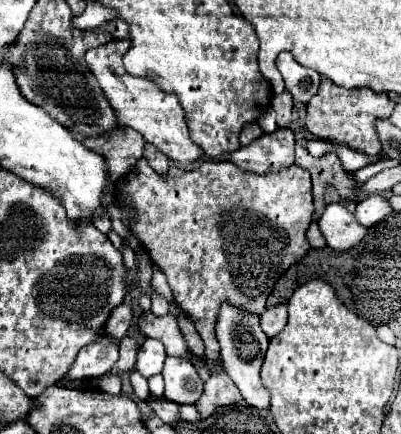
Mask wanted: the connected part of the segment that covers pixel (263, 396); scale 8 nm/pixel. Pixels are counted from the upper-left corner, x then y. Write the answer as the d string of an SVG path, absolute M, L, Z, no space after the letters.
M224 306L220 310L218 322L216 322L216 334L220 342L220 354L222 354L222 364L228 370L230 378L242 392L244 400L260 410L270 410L270 390L264 386L260 368L264 362L264 354L268 350L268 336L260 328L260 318L254 314L242 314L242 310L234 306Z

